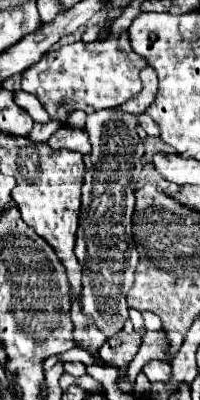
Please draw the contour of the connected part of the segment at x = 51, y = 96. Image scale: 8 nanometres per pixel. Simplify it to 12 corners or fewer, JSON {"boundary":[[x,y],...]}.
{"boundary":[[129,34],[49,50],[21,90],[65,124],[117,108],[147,62]]}

